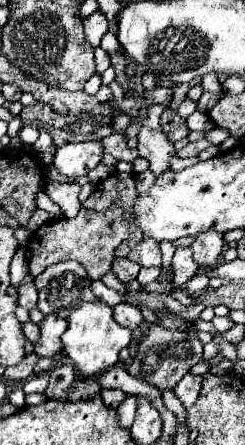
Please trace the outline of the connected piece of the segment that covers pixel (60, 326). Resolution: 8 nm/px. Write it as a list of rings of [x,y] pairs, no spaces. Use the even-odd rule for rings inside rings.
[[[44,316],[40,322],[40,338],[34,342],[34,352],[38,356],[54,356],[62,350],[60,336],[66,330],[66,320],[58,316]]]

